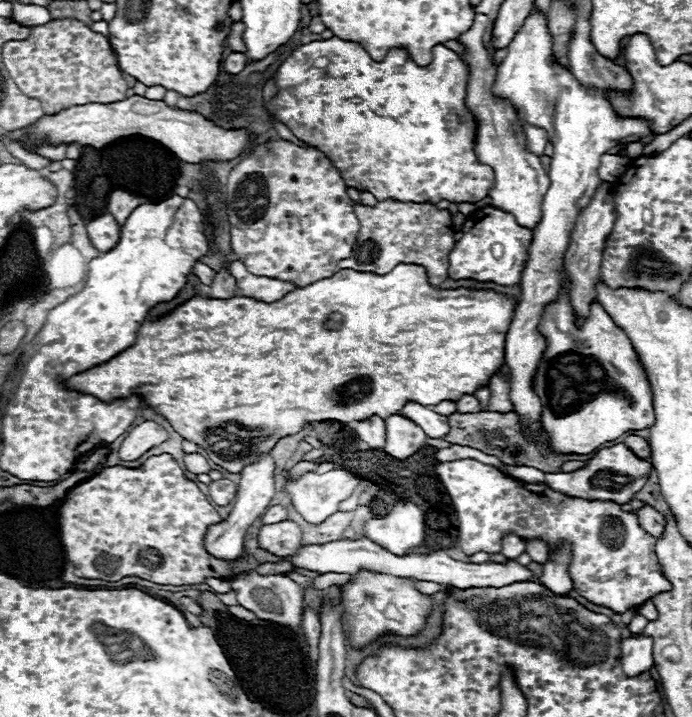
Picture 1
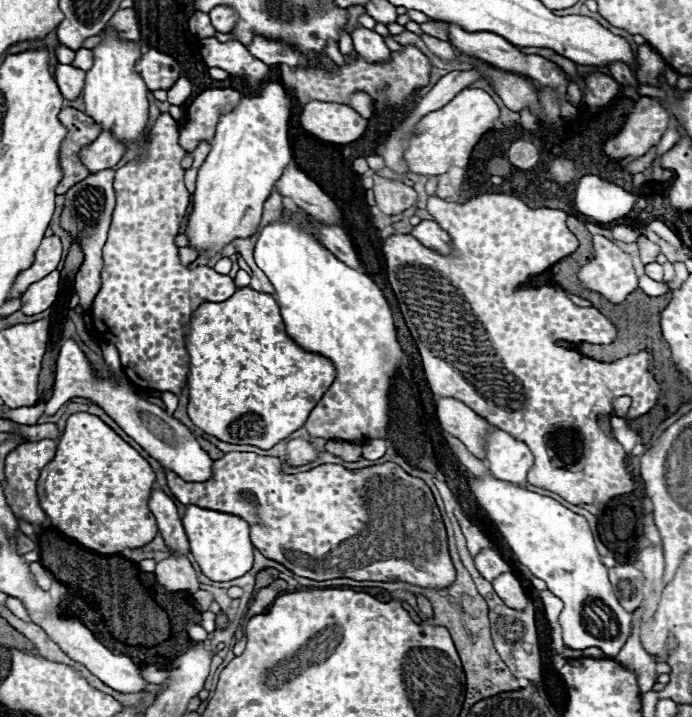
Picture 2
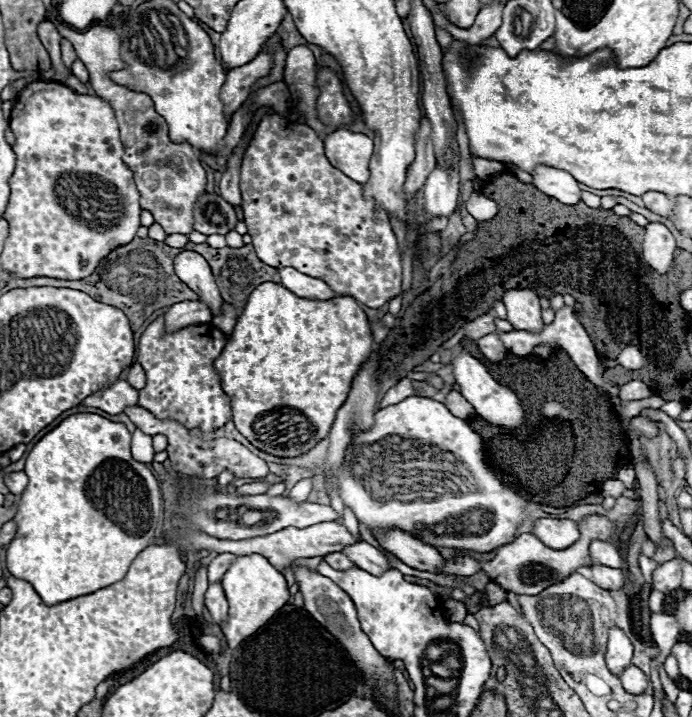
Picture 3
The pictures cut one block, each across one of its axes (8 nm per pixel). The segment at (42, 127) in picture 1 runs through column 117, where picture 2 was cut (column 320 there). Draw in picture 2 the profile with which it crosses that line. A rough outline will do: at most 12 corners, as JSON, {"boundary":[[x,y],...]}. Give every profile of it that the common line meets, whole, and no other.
{"boundary":[[310,102],[300,124],[324,142],[350,144],[368,120],[346,104]]}

